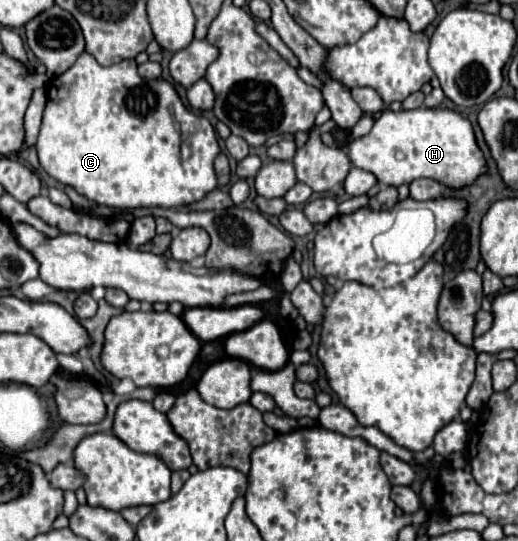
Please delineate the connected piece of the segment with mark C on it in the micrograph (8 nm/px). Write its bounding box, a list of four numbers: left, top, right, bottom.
[36,51,220,209]

